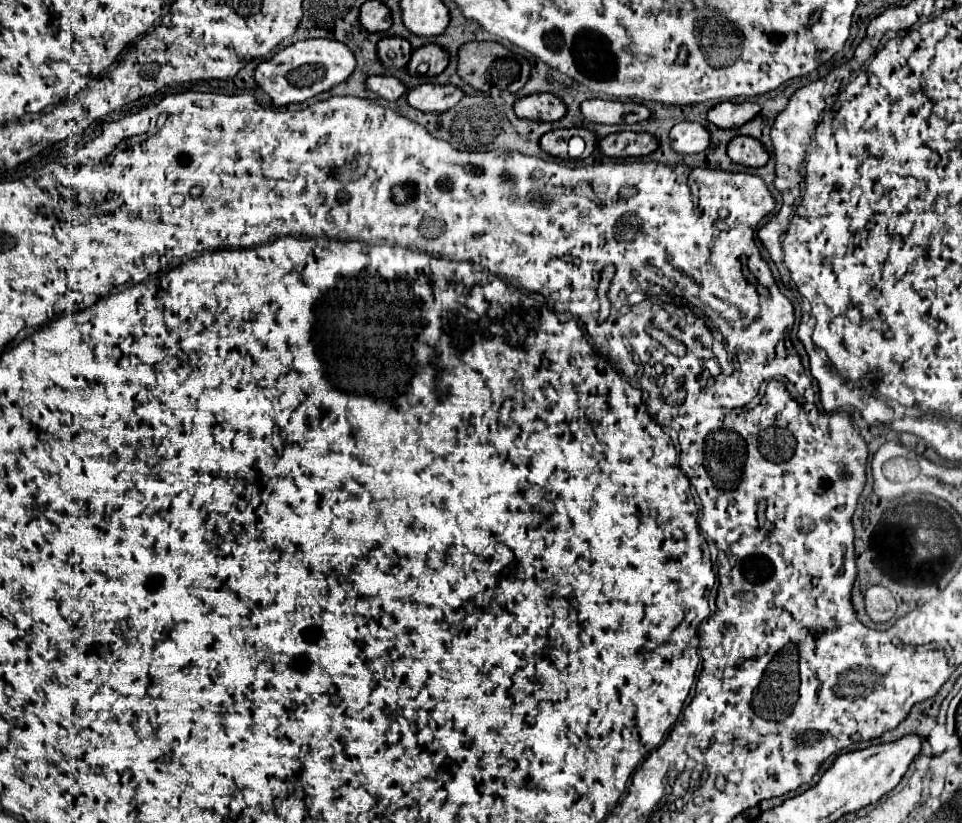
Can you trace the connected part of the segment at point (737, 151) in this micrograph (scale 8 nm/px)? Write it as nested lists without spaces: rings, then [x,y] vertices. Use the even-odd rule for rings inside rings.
[[[747,135],[733,137],[727,147],[727,153],[735,163],[741,163],[747,167],[763,167],[769,159],[769,153],[763,147],[763,143],[755,137],[747,137]]]

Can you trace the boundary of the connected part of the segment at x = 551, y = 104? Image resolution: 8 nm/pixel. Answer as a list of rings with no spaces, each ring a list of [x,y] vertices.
[[[535,93],[519,99],[515,113],[533,121],[559,121],[567,113],[567,105],[553,93]]]

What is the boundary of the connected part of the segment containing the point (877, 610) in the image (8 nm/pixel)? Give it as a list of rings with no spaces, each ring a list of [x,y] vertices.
[[[875,585],[875,587],[867,589],[865,611],[873,621],[879,621],[879,623],[889,621],[895,615],[895,609],[897,609],[897,605],[895,605],[895,599],[889,593],[889,589],[885,589],[881,585]]]

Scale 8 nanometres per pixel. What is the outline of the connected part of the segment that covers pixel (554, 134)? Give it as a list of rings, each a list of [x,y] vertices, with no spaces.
[[[569,127],[569,129],[555,129],[555,131],[549,131],[541,137],[541,147],[543,151],[555,155],[555,157],[561,157],[561,159],[567,159],[567,143],[573,135],[577,135],[581,129],[579,127]]]

